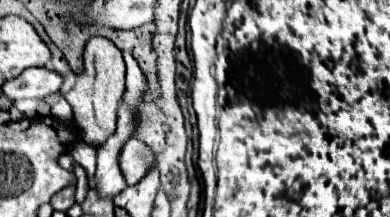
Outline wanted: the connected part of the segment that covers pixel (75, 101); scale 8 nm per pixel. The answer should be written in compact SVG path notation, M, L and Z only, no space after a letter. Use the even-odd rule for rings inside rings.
M91 37L85 45L85 71L77 77L71 91L67 91L63 97L73 107L73 123L81 133L81 139L91 147L101 147L117 127L117 109L121 95L125 91L125 63L121 51L103 37Z

